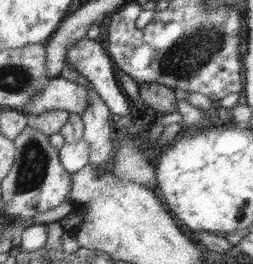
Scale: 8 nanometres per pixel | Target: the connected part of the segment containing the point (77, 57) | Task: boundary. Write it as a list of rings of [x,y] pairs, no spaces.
[[[79,39],[75,45],[72,45],[67,52],[66,65],[70,65],[72,69],[78,71],[91,85],[92,88],[100,95],[100,98],[108,105],[112,114],[123,115],[123,122],[133,124],[135,118],[131,118],[129,113],[129,101],[121,91],[115,79],[115,71],[113,71],[112,56],[105,53],[105,49],[97,43],[96,39]]]

